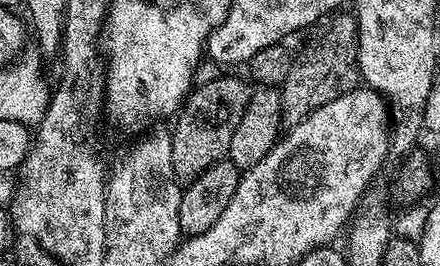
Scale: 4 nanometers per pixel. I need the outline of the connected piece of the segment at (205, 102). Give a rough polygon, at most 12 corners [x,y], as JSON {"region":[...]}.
{"region":[[221,73],[183,100],[171,131],[176,179],[226,156],[253,87]]}

